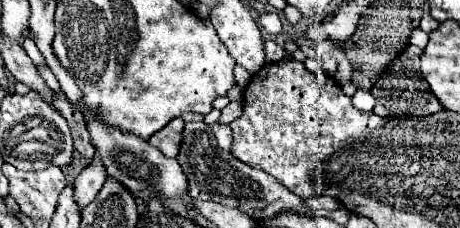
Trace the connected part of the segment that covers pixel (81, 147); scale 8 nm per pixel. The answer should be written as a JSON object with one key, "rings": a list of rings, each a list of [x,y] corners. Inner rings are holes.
{"rings":[[[57,96],[57,102],[55,102],[57,110],[63,114],[63,118],[69,122],[69,128],[71,128],[71,136],[73,136],[73,142],[75,142],[75,150],[85,156],[85,158],[93,158],[95,154],[95,148],[89,140],[89,132],[87,132],[87,124],[83,120],[83,114],[73,110],[73,106],[65,100],[65,96]]]}

